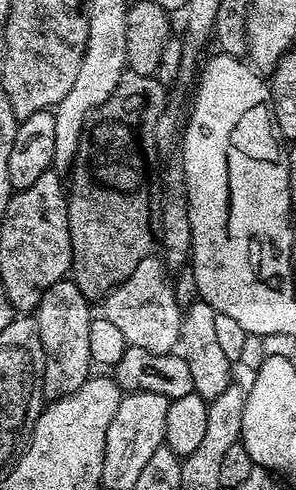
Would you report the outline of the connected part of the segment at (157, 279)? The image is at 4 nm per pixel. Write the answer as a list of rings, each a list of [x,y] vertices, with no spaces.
[[[151,256],[140,260],[136,272],[110,291],[101,306],[104,317],[120,328],[127,346],[161,354],[169,354],[177,347],[183,307],[176,300],[171,275],[161,257]]]

